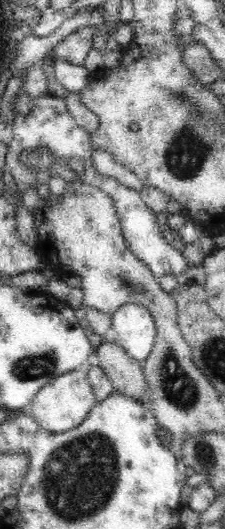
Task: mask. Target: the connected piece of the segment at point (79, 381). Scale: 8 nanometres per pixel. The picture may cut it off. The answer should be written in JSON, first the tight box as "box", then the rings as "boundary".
{"box":[27,369,97,432],"boundary":[[[74,369],[56,376],[50,383],[44,384],[32,399],[27,412],[36,420],[40,429],[48,432],[64,432],[76,427],[86,419],[90,410],[97,403],[97,399],[84,371]]]}

